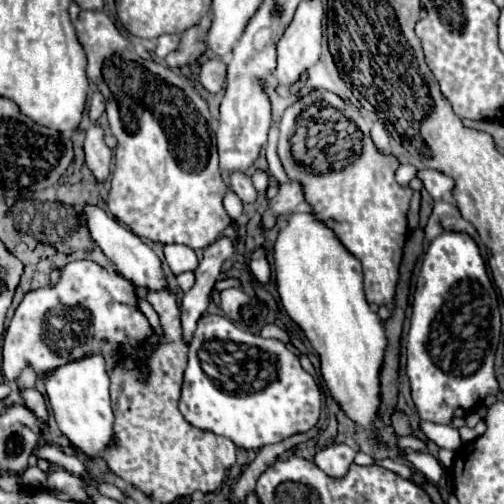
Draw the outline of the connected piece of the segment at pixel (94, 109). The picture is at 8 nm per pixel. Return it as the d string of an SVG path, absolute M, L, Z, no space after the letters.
M96 91L96 93L92 95L92 101L90 101L90 119L92 119L92 121L98 121L98 117L104 113L104 109L106 109L104 97L102 97L100 91Z

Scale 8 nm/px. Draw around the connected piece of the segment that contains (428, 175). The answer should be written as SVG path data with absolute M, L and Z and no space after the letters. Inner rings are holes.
M422 169L418 173L418 177L422 179L426 191L432 195L432 199L440 201L444 199L446 195L452 197L452 191L454 191L454 179L450 179L448 175L440 173L440 171L434 171L434 169Z

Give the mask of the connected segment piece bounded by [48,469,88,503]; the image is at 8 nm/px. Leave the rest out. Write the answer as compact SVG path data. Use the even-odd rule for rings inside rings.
M62 469L52 471L48 475L48 487L50 489L56 489L56 491L62 491L62 493L68 493L78 503L86 503L86 499L88 499L80 477L74 477L72 473L62 471Z

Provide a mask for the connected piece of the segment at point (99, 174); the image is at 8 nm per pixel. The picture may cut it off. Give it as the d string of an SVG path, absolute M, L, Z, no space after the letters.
M92 125L86 133L84 141L84 151L86 151L86 163L94 177L98 181L104 181L110 173L110 161L112 161L112 151L104 143L104 129L100 125Z

